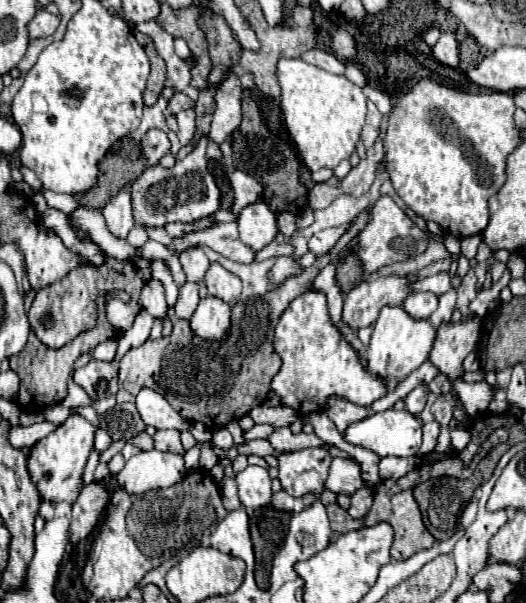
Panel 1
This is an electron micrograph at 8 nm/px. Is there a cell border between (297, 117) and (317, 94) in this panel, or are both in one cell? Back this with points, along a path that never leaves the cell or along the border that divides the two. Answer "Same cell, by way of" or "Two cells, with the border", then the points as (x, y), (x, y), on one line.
Same cell, by way of (305, 103)

